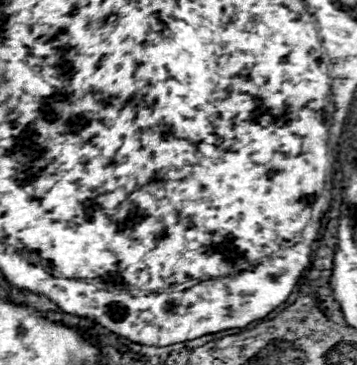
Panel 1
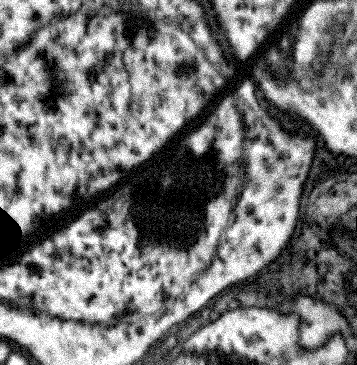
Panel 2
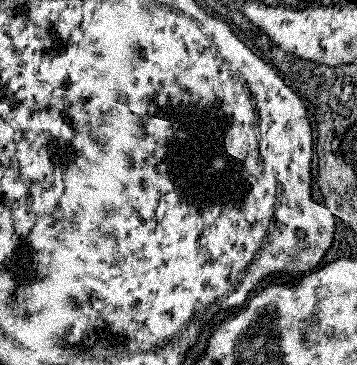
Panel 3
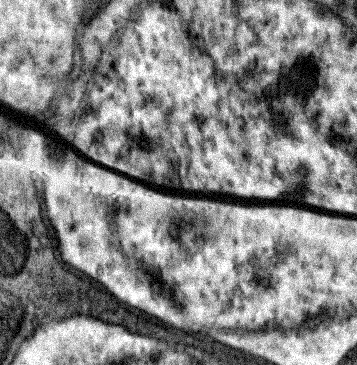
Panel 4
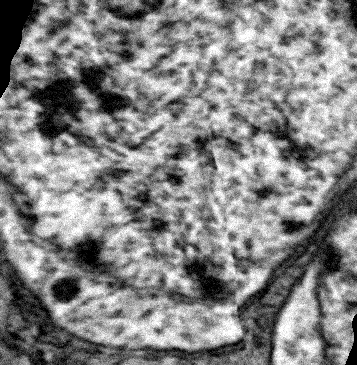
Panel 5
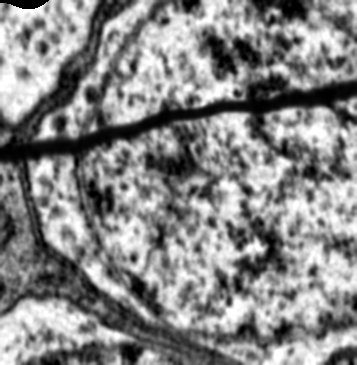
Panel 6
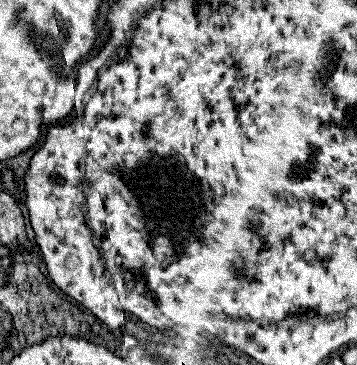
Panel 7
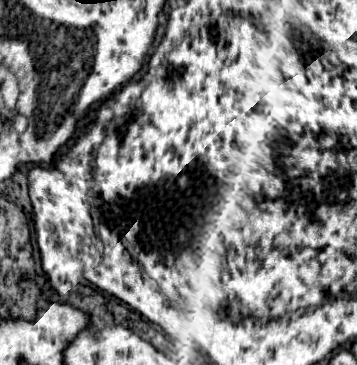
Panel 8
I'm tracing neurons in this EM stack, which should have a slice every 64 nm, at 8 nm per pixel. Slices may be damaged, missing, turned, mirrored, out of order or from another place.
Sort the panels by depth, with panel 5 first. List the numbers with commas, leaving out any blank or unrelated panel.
5, 1, 6, 4, 7, 3, 2, 8

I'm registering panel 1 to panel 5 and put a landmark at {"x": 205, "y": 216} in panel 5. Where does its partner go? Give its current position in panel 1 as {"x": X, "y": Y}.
{"x": 205, "y": 197}

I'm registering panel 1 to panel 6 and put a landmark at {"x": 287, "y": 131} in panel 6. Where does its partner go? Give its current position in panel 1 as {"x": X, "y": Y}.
{"x": 127, "y": 72}

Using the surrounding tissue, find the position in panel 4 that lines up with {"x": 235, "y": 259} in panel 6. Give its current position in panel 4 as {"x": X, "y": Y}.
{"x": 253, "y": 252}

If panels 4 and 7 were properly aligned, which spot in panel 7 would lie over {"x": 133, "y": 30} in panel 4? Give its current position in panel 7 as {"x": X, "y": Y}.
{"x": 152, "y": 13}

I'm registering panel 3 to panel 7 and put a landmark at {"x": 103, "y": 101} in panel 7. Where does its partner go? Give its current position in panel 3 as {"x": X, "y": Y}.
{"x": 231, "y": 273}

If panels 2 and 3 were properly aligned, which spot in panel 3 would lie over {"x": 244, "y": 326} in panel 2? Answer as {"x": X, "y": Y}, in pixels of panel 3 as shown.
{"x": 291, "y": 32}

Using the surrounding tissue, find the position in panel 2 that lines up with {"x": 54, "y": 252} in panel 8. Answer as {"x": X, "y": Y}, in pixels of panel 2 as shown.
{"x": 273, "y": 226}

